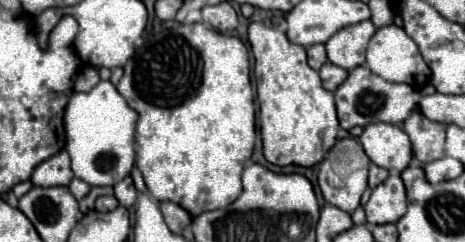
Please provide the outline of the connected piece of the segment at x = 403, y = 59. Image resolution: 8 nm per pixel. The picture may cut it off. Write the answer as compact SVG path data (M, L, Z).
M385 25L385 27L379 27L373 35L373 39L369 41L369 47L367 47L367 67L387 79L387 81L393 81L393 83L409 83L413 87L423 87L425 83L429 83L429 77L431 77L431 71L427 67L427 63L423 61L419 49L417 49L417 43L405 33L403 27L397 27L397 25Z

